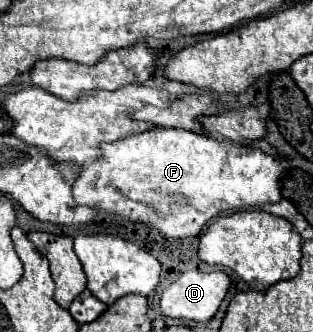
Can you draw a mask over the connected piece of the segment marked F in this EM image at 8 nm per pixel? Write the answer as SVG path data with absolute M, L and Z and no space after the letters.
M158 128L158 130L150 130L150 132L142 132L142 134L134 134L134 136L128 136L128 138L122 138L114 144L102 144L100 146L102 150L102 158L98 162L94 162L92 166L84 168L80 172L80 178L74 182L74 198L78 204L84 204L84 206L96 206L100 212L108 210L108 212L114 212L122 218L126 218L128 222L140 222L144 224L146 228L152 228L152 230L158 230L160 234L164 234L166 238L188 238L188 236L198 236L202 226L212 220L214 216L218 216L220 212L228 212L228 210L238 210L238 208L252 208L252 206L264 206L264 204L274 204L278 200L282 200L282 194L280 194L280 188L282 188L282 178L286 174L286 168L284 164L262 152L262 150L256 150L256 148L246 148L246 146L238 146L238 144L232 144L230 140L214 140L212 136L204 136L204 134L194 134L194 132L188 132L188 130L180 130L180 128Z

